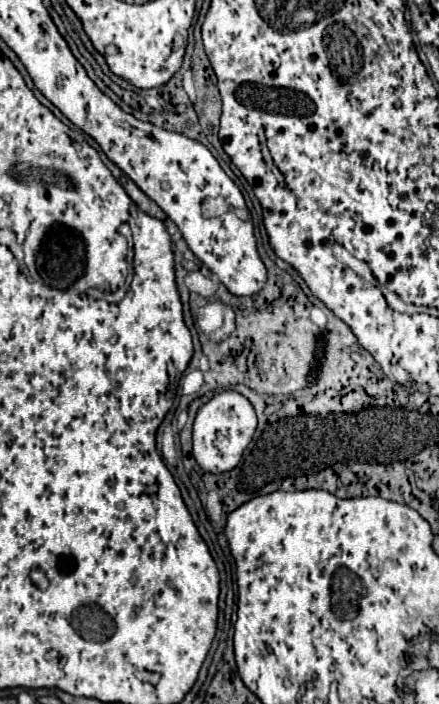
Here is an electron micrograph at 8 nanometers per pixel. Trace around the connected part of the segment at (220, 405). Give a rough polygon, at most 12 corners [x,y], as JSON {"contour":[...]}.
{"contour":[[218,393],[194,419],[192,454],[230,471],[256,431],[250,401]]}

